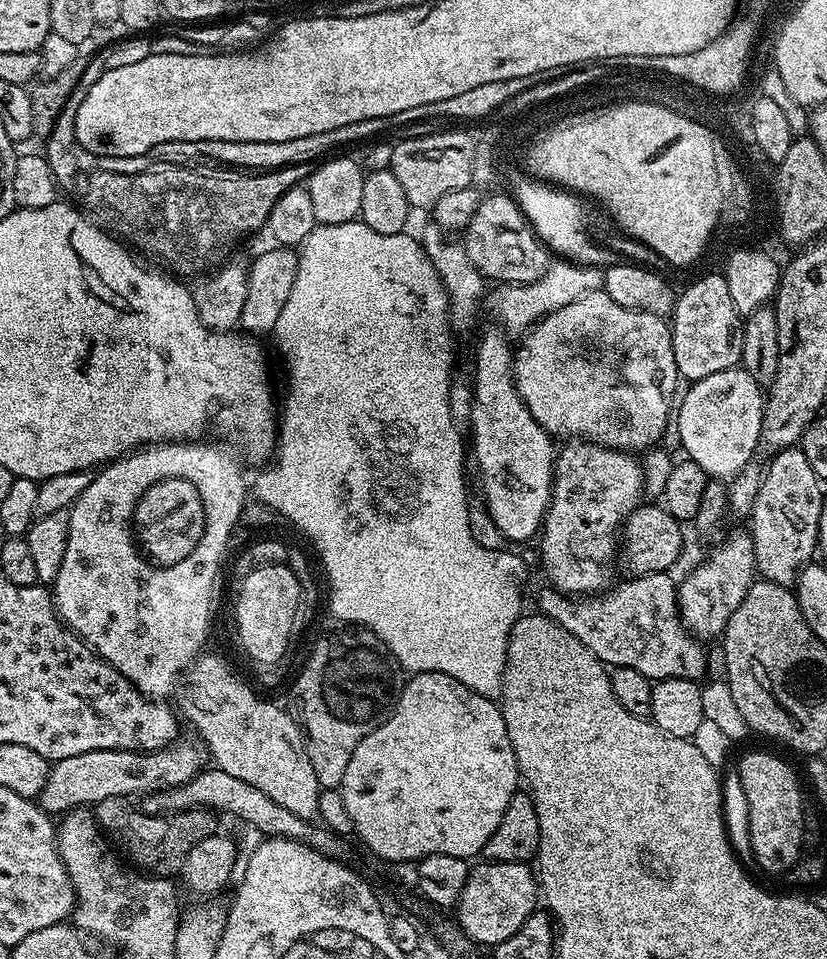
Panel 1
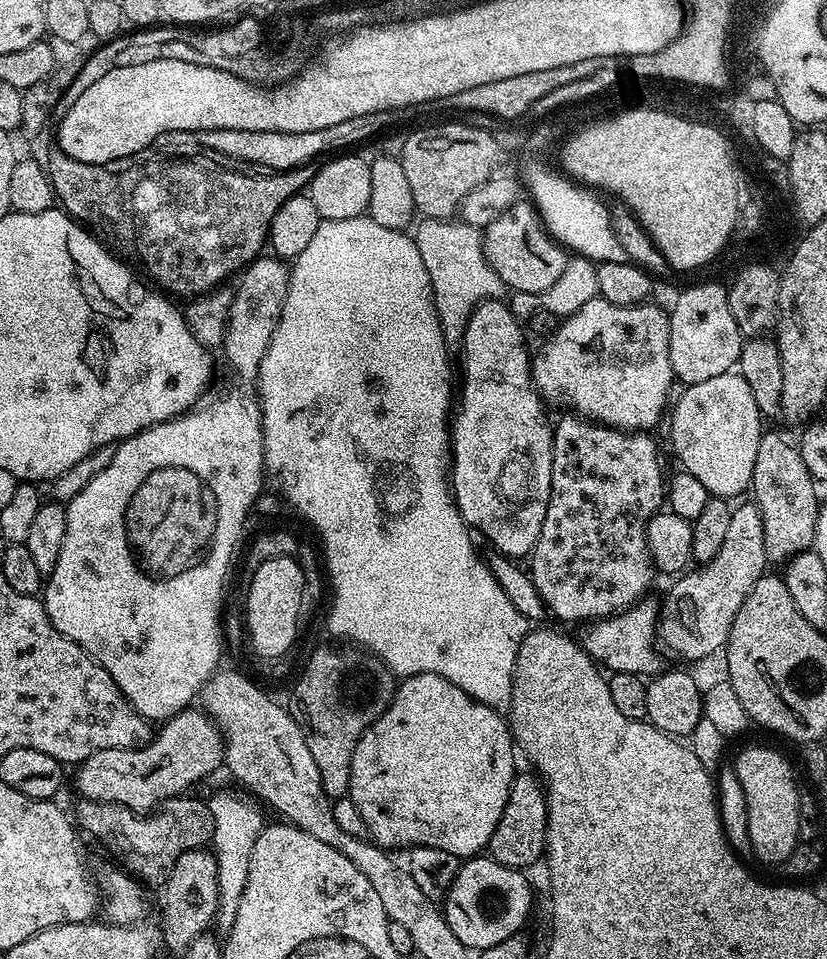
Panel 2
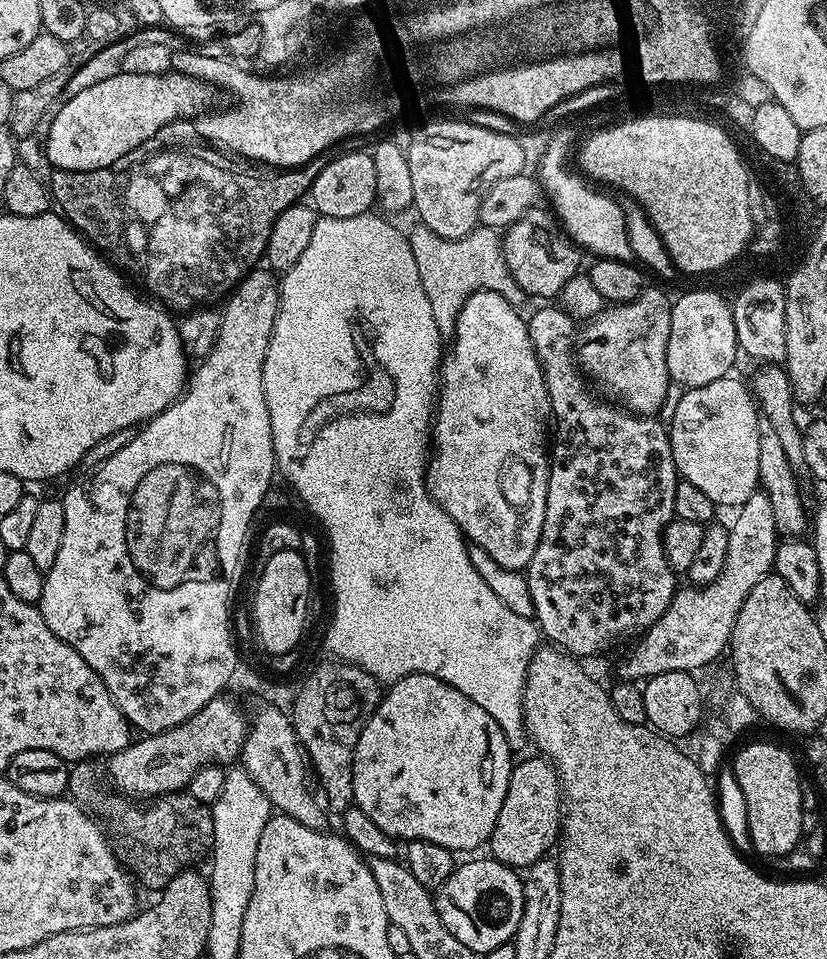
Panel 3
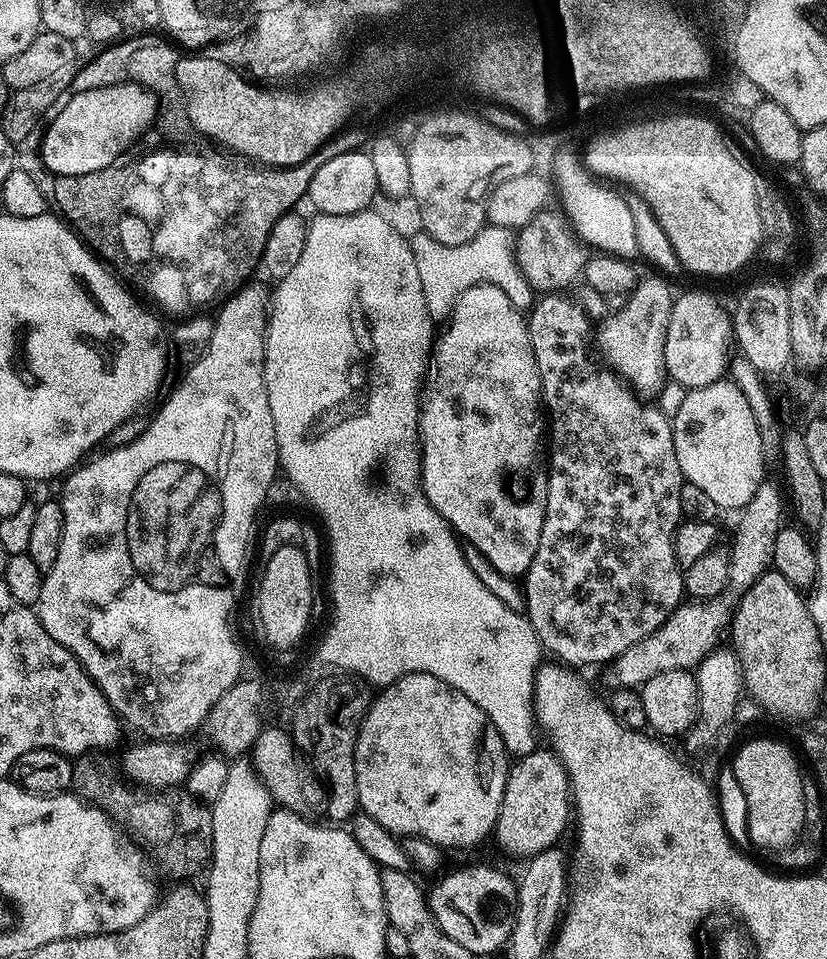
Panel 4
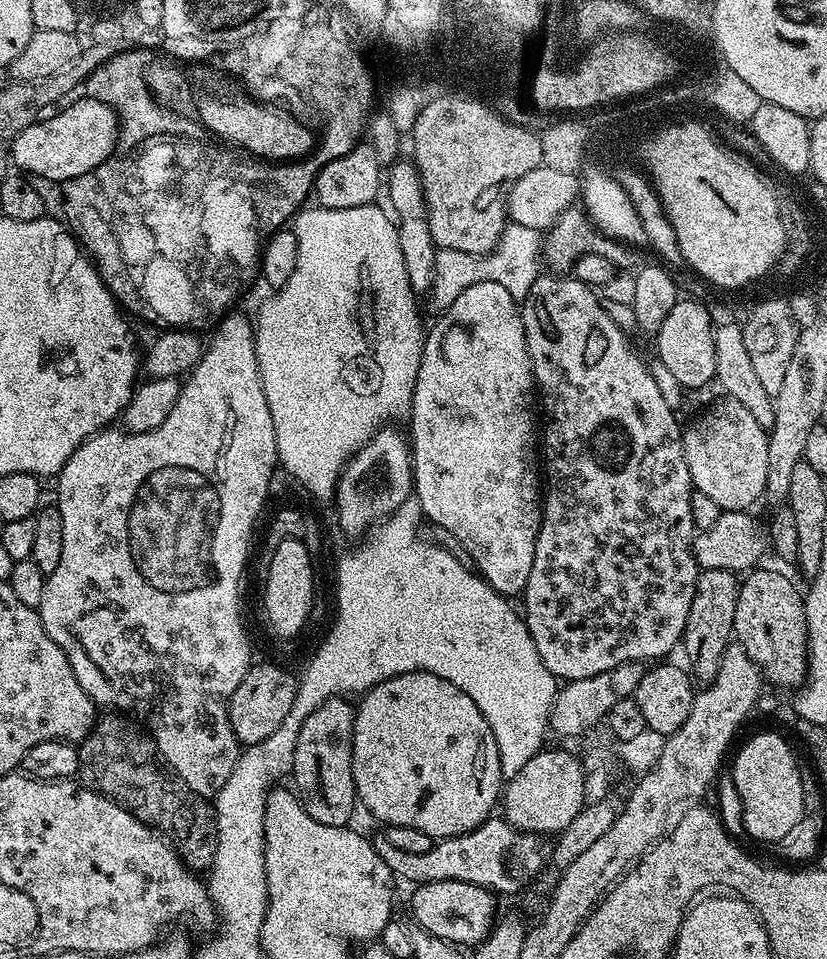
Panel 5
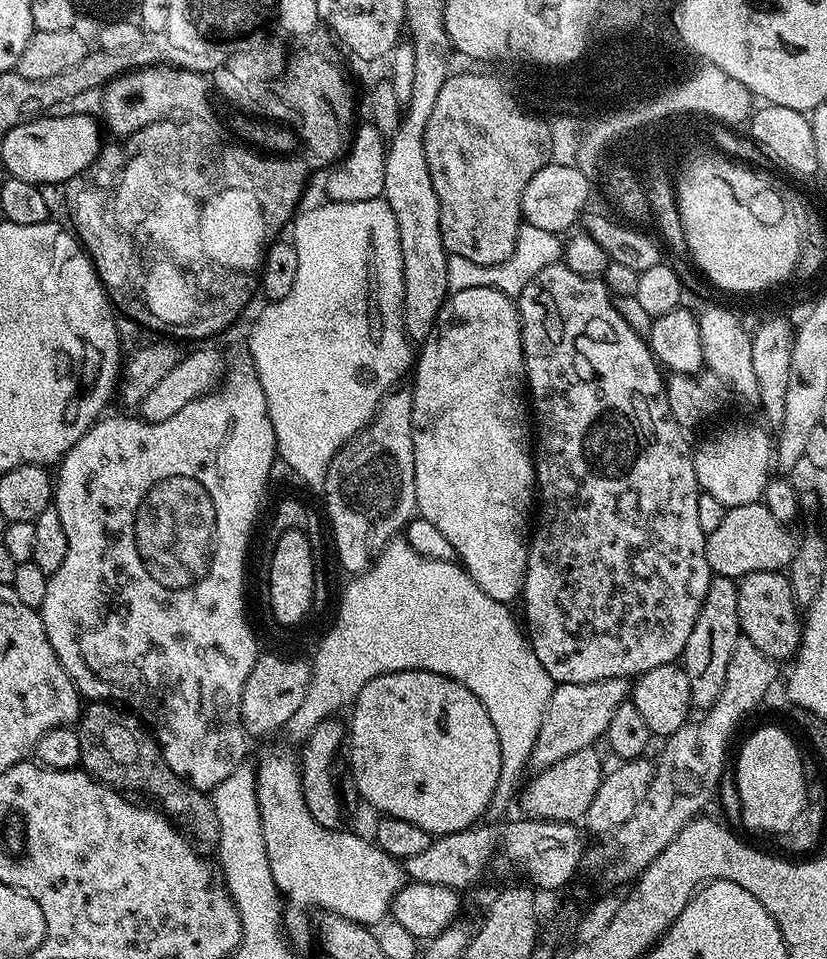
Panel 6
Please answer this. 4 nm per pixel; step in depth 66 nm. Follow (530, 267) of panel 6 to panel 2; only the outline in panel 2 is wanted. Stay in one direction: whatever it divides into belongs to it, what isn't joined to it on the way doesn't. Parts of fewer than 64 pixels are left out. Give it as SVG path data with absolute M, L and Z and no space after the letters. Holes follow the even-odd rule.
M424 218L419 222L421 224L414 231L418 254L422 256L422 266L426 268L432 287L438 322L442 326L444 349L448 351L449 357L456 358L464 351L466 326L474 309L486 300L507 297L510 290L486 262L481 229L449 219Z

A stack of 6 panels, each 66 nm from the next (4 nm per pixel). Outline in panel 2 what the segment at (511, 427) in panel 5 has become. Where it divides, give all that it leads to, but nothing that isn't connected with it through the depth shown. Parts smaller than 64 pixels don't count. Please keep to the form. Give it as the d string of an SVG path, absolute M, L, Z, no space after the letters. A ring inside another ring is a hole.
M500 298L486 300L474 309L470 322L466 326L466 334L464 335L464 351L462 353L462 361L464 360L464 381L460 384L460 401L457 404L455 401L454 415L450 420L450 439L452 441L452 451L450 453L450 487L452 489L452 501L456 503L457 512L462 514L465 525L477 533L480 531L496 547L493 549L499 555L509 558L520 558L516 556L527 557L532 549L536 547L538 534L542 530L542 522L546 518L546 510L550 502L550 490L552 489L552 433L554 428L550 420L548 424L547 418L544 417L543 408L546 408L545 401L542 399L540 393L536 391L536 385L532 382L530 352L527 352L524 348L520 348L524 344L524 332L520 329L520 324L521 321L512 312L511 307Z

